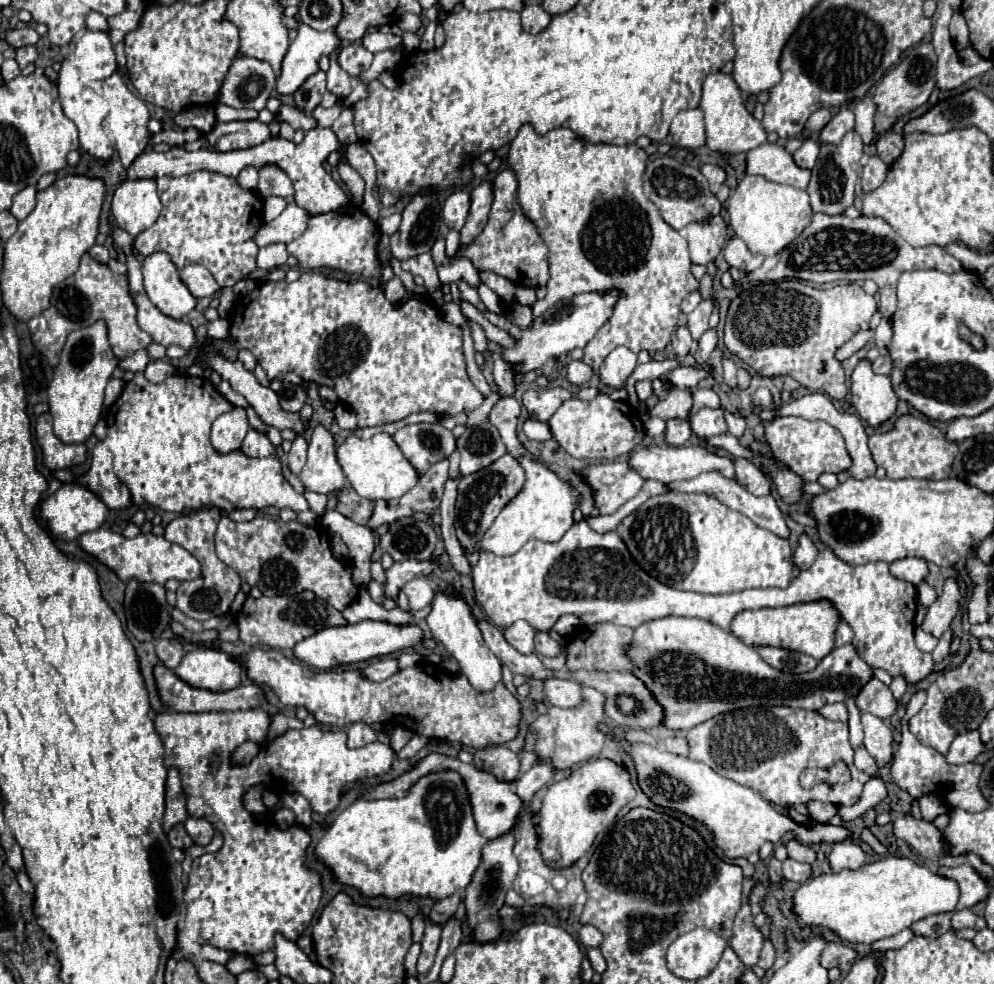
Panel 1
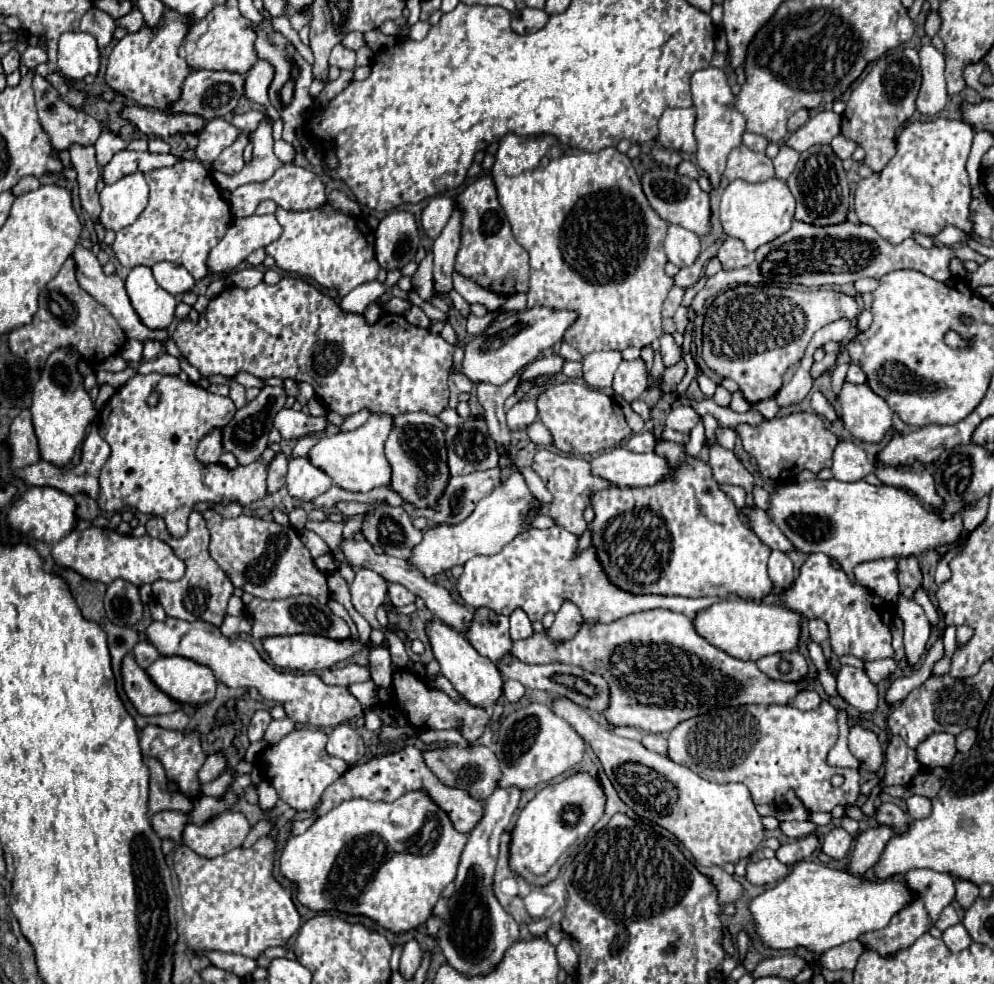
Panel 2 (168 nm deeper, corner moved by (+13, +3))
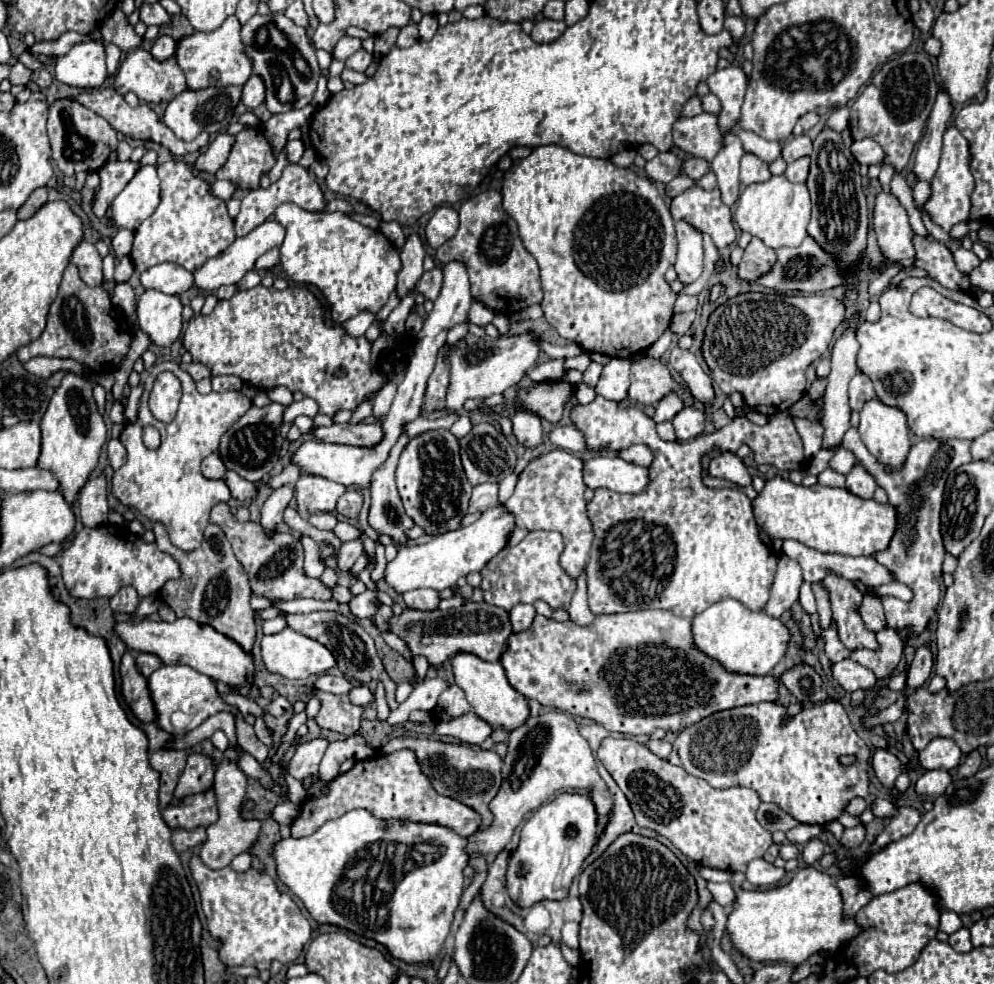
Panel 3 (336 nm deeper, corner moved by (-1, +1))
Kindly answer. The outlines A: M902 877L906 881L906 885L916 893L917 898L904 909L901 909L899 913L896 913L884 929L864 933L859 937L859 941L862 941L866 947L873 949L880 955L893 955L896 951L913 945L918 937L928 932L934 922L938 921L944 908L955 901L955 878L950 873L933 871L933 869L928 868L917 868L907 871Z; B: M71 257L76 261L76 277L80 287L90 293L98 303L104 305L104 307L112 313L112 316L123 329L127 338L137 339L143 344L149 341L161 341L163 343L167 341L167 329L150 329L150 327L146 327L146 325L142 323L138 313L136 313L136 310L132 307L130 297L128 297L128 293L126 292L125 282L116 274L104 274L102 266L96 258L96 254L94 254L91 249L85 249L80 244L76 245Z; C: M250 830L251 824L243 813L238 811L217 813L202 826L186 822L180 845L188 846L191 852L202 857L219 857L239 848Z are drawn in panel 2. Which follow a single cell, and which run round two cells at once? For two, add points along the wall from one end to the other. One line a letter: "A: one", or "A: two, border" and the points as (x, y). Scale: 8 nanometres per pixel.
A: one
B: one
C: one

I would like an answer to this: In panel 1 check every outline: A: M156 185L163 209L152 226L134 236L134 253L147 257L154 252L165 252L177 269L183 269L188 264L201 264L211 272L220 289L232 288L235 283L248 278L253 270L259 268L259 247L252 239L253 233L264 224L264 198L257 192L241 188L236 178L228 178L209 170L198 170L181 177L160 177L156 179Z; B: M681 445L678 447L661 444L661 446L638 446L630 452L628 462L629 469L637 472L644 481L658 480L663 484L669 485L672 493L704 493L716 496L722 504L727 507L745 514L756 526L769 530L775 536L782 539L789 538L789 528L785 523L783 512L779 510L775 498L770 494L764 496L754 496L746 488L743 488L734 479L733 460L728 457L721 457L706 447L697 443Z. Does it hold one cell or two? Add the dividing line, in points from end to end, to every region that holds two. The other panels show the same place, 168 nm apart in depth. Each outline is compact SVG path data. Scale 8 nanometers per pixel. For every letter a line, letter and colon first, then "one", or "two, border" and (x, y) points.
A: one
B: two, border (733, 479), (713, 470), (702, 471), (689, 479), (667, 484)

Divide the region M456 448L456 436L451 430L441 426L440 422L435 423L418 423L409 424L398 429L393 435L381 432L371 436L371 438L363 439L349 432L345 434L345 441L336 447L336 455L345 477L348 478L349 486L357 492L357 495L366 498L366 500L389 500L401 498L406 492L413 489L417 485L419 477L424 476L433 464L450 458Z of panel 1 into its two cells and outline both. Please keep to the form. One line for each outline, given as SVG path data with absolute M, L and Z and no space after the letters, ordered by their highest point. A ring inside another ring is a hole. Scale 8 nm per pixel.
M439 421L409 424L392 436L419 477L424 476L433 464L450 458L456 448L456 436Z
M349 432L345 434L345 441L336 447L336 455L345 477L348 478L349 486L366 500L401 498L419 480L417 471L405 459L393 436L385 432L375 434L368 440Z

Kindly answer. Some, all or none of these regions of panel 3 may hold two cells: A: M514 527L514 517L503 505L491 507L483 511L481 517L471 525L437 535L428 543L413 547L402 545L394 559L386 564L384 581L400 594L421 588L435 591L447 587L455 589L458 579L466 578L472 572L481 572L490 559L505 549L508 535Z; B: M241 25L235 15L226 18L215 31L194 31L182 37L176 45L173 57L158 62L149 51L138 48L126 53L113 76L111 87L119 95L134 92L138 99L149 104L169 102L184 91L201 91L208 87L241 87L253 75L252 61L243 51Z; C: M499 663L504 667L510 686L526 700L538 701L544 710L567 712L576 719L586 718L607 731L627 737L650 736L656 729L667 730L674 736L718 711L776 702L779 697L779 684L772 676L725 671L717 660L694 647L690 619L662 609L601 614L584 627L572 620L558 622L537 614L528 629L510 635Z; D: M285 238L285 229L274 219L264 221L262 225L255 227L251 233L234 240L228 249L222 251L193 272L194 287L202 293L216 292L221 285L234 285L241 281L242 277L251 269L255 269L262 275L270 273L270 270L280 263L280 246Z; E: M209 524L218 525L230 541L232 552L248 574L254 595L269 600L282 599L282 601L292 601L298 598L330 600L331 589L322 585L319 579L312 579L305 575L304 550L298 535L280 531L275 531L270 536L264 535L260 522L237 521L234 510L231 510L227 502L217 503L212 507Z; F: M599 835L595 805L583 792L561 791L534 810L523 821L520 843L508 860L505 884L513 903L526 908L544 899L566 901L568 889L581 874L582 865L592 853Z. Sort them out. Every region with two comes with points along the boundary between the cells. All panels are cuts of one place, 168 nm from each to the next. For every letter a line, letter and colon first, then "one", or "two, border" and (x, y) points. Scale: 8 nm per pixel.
A: one
B: two, border (173, 55), (177, 66), (183, 73), (187, 89)
C: one
D: two, border (278, 248), (266, 250), (255, 261), (254, 268)
E: one
F: one

